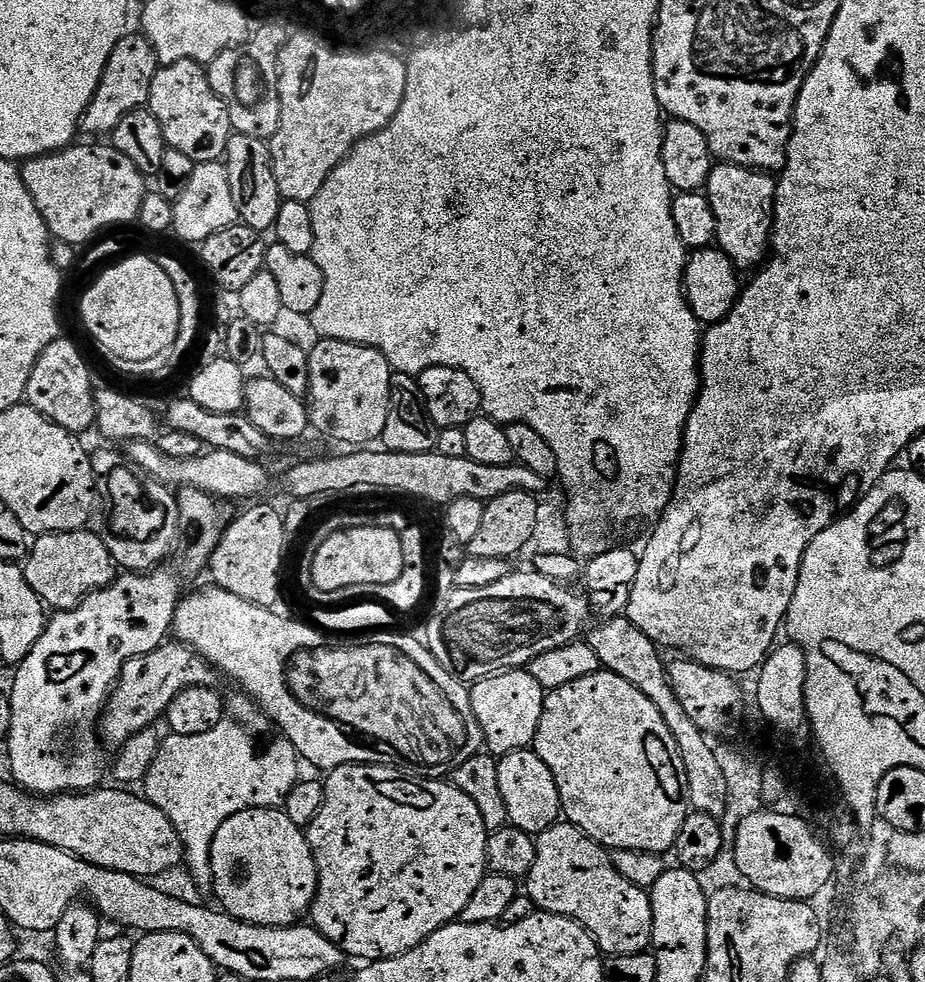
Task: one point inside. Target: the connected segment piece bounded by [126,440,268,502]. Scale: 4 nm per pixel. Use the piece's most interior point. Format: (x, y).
(226, 476)

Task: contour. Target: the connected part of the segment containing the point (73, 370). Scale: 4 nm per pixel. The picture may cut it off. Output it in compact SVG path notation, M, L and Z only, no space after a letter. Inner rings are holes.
M61 338L50 342L50 346L42 350L34 370L30 370L26 403L50 422L73 434L84 434L87 428L91 429L95 425L96 388L92 384L92 372L74 341Z

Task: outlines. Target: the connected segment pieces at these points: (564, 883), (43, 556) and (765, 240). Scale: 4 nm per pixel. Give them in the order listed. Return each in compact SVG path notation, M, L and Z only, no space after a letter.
M558 822L552 828L535 837L536 841L536 857L534 858L534 866L530 870L530 874L526 877L526 895L536 903L537 909L542 912L549 912L555 916L565 916L571 920L576 920L581 924L589 934L596 939L596 945L600 947L601 953L605 957L610 956L638 956L649 951L652 942L652 898L645 889L634 886L634 882L626 882L626 878L622 878L622 874L618 874L618 870L614 870L614 862L610 855L609 849L603 848L601 844L594 843L585 832L567 822Z
M88 531L55 532L31 541L22 564L24 577L30 582L30 590L34 590L49 609L65 612L76 608L89 594L116 579L118 569L110 550L106 550L106 542L99 531Z
M720 162L713 167L706 185L710 210L714 210L716 244L740 270L763 265L770 248L777 181L768 176L764 170Z

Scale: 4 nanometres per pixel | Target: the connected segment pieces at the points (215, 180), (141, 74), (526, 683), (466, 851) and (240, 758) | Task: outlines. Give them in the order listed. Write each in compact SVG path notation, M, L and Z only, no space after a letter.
M215 160L197 164L190 178L184 181L180 195L175 197L172 209L174 222L171 235L193 246L204 244L206 238L210 238L210 234L218 234L218 230L226 230L240 223L238 206L234 206L234 193L230 191L227 163Z
M125 34L122 39L118 42L118 46L114 46L114 54L110 54L110 62L106 62L106 70L102 70L102 78L98 82L98 90L94 94L94 98L92 99L92 105L88 107L86 110L86 114L80 120L81 129L86 133L89 132L89 137L92 138L104 138L107 137L114 129L118 126L118 122L122 122L122 118L126 118L126 114L130 114L131 112L137 112L139 108L145 107L147 105L148 99L150 98L150 82L154 82L154 74L156 73L156 69L161 67L160 59L154 54L154 46L150 46L150 42L147 38L144 37L143 34L136 34L136 36L132 36L133 34Z
M526 670L497 672L471 685L472 709L482 726L482 734L487 751L499 758L516 752L519 748L528 748L536 739L538 722L542 722L542 710L546 690Z
M347 764L331 769L324 780L322 810L318 810L318 818L314 818L312 825L306 829L306 835L318 870L316 901L310 909L311 923L323 936L330 938L330 942L337 944L344 951L345 957L357 956L360 962L400 956L430 938L430 934L434 934L439 928L459 921L462 910L466 910L466 902L470 902L474 890L478 890L478 882L482 882L488 872L486 846L490 833L482 822L482 814L478 814L478 806L474 806L474 802L470 802L470 798L466 798L466 794L462 794L462 790L458 790L450 782L430 780L423 774L409 774L399 767L387 764Z
M225 718L214 726L214 730L206 730L206 734L190 734L189 736L165 735L160 741L160 749L153 765L150 766L142 783L142 795L149 800L178 830L178 838L182 838L184 847L184 864L192 875L192 884L204 896L213 895L212 883L212 847L214 834L222 830L222 822L242 810L251 808L283 809L290 790L302 779L302 761L294 746L287 738L279 738L265 752L256 749L253 733L231 718Z

